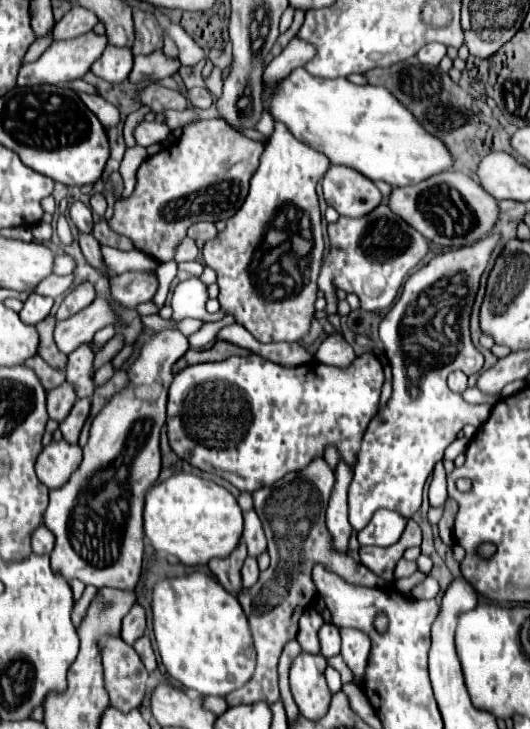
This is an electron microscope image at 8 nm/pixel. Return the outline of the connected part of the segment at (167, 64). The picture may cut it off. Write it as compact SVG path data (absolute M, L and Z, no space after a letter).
M157 50L147 56L135 56L135 66L131 70L129 80L133 84L147 84L147 82L157 82L165 76L173 76L179 70L181 62L167 58L163 50Z

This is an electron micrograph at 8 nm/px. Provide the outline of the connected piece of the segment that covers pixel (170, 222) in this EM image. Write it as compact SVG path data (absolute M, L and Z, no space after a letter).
M221 118L203 120L185 126L185 132L181 140L169 144L161 154L167 158L145 158L143 164L137 170L137 184L131 196L117 198L113 206L113 216L109 220L111 230L115 230L121 236L127 236L135 250L153 256L159 264L173 260L175 248L185 238L185 232L191 224L197 222L217 222L217 220L229 220L239 208L241 202L247 198L249 180L255 174L259 166L259 158L263 154L265 146L263 142L251 140L239 132L233 132L221 122Z

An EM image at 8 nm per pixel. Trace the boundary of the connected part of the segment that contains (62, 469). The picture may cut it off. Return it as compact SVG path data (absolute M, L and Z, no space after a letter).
M61 440L51 442L49 446L43 448L43 452L37 458L35 472L37 478L47 488L57 488L71 478L71 474L77 470L79 464L81 464L81 448L77 444Z

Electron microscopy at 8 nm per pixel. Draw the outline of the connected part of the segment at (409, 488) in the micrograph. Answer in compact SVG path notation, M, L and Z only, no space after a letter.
M493 232L487 238L463 246L459 250L437 254L427 266L417 270L403 284L403 292L379 324L379 338L383 350L393 368L393 394L387 404L373 416L363 436L361 450L357 454L357 464L353 470L353 482L349 486L349 522L367 524L375 510L387 508L397 510L405 518L411 518L421 506L421 492L427 476L433 472L435 462L443 460L445 448L457 438L457 432L471 424L479 428L491 414L489 404L469 404L461 394L451 394L447 388L447 376L455 370L461 372L479 372L483 368L483 354L473 346L469 334L469 314L475 302L479 288L479 278L485 270L485 264L499 240L499 234Z

